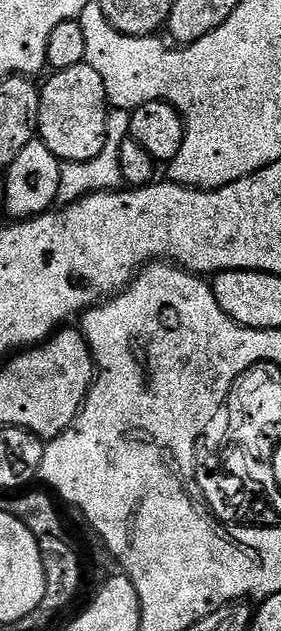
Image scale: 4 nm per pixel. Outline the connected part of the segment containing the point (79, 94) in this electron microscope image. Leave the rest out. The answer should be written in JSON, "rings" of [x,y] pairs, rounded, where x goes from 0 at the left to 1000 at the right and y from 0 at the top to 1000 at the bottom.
{"rings":[[[306,98],[263,103],[263,109],[185,113],[174,125],[142,138],[142,177],[135,217],[192,242],[199,250],[235,257],[320,255],[320,249],[349,249],[363,242],[363,230],[377,230],[377,192],[384,190],[388,166],[377,154],[377,135],[335,109]]]}

